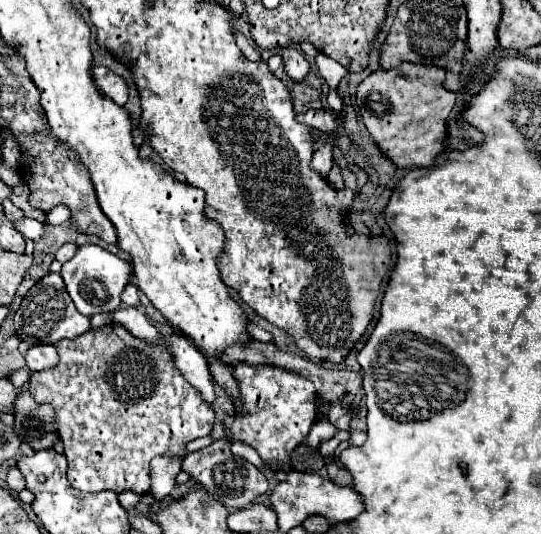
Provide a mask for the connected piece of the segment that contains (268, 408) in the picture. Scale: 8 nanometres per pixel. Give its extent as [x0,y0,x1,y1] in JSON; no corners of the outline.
[226,363,316,471]

